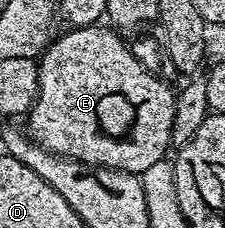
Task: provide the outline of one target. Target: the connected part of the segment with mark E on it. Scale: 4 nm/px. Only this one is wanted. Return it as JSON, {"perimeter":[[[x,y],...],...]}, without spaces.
{"perimeter":[[[102,27],[70,28],[42,52],[40,90],[28,113],[28,135],[57,156],[140,174],[171,151],[176,92],[136,60],[131,45],[113,27]]]}

